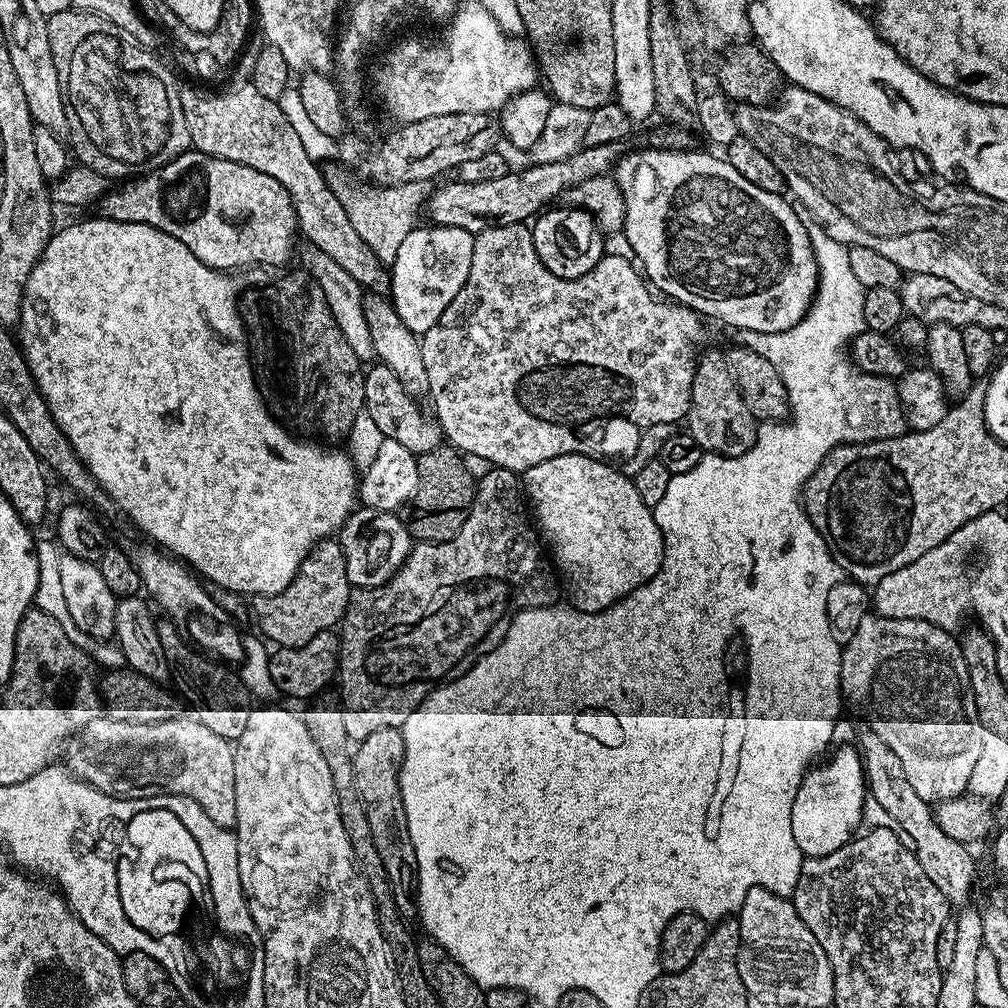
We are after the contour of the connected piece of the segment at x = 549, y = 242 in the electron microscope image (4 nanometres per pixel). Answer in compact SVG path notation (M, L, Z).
M549 207L535 217L531 225L534 250L538 250L538 258L546 266L546 270L550 270L550 274L563 280L573 280L594 270L600 257L605 255L606 236L588 212L583 212L580 208L556 207Z

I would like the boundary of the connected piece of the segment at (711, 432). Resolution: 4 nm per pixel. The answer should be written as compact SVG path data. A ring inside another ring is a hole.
M723 351L708 352L696 362L696 373L692 383L692 401L686 417L686 431L698 442L705 453L718 456L741 456L750 450L756 440L758 422L746 410L742 394L728 369L728 362Z

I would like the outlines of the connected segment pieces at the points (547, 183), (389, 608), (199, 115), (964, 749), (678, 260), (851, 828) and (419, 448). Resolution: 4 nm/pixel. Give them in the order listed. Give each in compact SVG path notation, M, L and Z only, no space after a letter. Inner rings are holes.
M603 144L593 148L584 146L562 162L532 164L520 173L510 170L504 177L493 178L490 182L444 184L427 197L426 212L428 208L428 216L432 219L429 221L436 226L454 226L473 234L494 226L523 224L531 221L545 206L551 205L555 196L556 199L563 197L570 186L578 186L578 182L586 182L586 178L611 173L612 163L619 158L620 150L620 144Z
M492 466L487 471L488 473L484 477L481 475L476 481L476 497L470 506L466 522L462 522L462 530L458 535L441 544L417 543L406 558L406 562L402 562L400 569L380 588L352 588L349 591L348 605L338 625L340 642L338 684L340 680L341 700L339 703L344 710L344 725L349 741L364 740L370 734L374 734L374 730L403 729L406 718L410 718L410 714L414 714L416 707L432 693L433 688L446 684L449 680L457 680L461 674L470 671L483 656L490 654L490 650L498 647L517 612L527 608L550 608L557 603L558 576L538 539L537 529L530 523L530 516L526 511L526 500L522 495L521 477L517 473L511 472L509 468Z
M244 82L241 88L232 88L229 92L199 92L196 88L184 86L180 97L195 151L250 166L277 179L290 194L297 229L307 243L329 254L363 289L381 291L391 287L389 269L359 237L337 195L324 179L321 167L303 149L294 126L286 122L286 114L282 114L277 101L258 94L250 82Z
M869 614L862 618L858 625L858 631L854 633L854 638L850 638L848 644L843 645L840 654L840 694L852 708L864 708L868 715L867 727L890 746L898 762L902 762L902 771L906 774L910 786L914 786L914 794L918 798L929 802L939 802L942 800L953 800L956 796L965 795L968 792L968 783L970 782L970 773L974 770L974 765L978 763L978 753L982 750L980 741L980 723L978 722L978 710L974 702L974 694L970 690L970 674L968 673L968 663L964 660L964 653L961 652L960 646L955 636L947 628L939 628L930 622L921 620L911 620L910 618L886 618Z
M653 146L649 152L637 154L636 160L640 165L633 170L628 184L626 182L620 184L626 202L626 222L622 236L623 239L628 239L628 244L632 247L633 253L631 252L631 255L638 261L643 275L647 277L651 287L657 293L663 294L669 301L682 304L686 308L692 308L695 312L700 313L701 317L707 318L709 321L711 321L710 319L721 320L722 323L729 324L732 330L741 332L790 330L808 313L812 301L816 299L816 286L820 283L820 272L816 269L816 255L808 237L809 225L806 226L800 221L801 213L795 207L792 209L783 200L785 197L781 193L761 190L760 187L754 186L754 182L742 178L742 174L738 174L738 170L734 170L734 166L730 166L727 159L720 157L719 160L718 157L711 156L708 152L696 151L669 150Z
M852 748L838 749L828 764L821 768L809 767L800 777L800 785L792 798L790 826L792 840L798 842L798 850L805 857L833 854L857 835L856 827L861 827L866 803L864 762L861 753Z
M378 362L370 367L364 377L364 409L370 413L384 438L401 443L406 450L416 455L429 453L430 450L438 448L444 439L443 432L435 419L426 418L421 414L417 406L419 403L407 394L397 375L388 366Z

